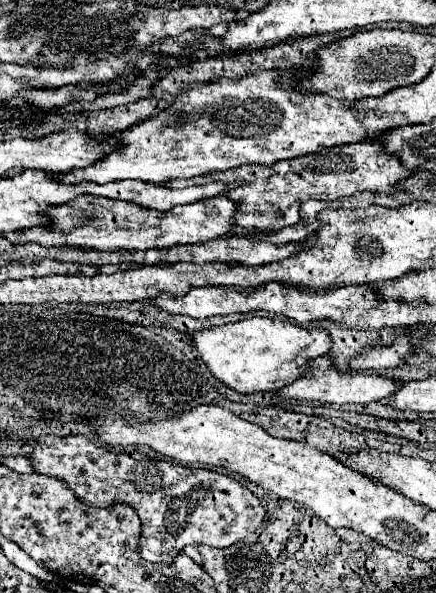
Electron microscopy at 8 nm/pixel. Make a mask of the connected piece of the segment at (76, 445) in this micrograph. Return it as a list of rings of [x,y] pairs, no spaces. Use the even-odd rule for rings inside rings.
[[[39,435],[29,461],[37,473],[65,481],[85,505],[100,508],[114,503],[131,505],[141,519],[143,539],[139,539],[139,555],[151,563],[171,565],[185,545],[225,549],[251,535],[265,519],[265,509],[257,495],[231,475],[201,467],[183,467],[171,459],[149,457],[139,451],[115,453],[95,445],[85,435]]]

